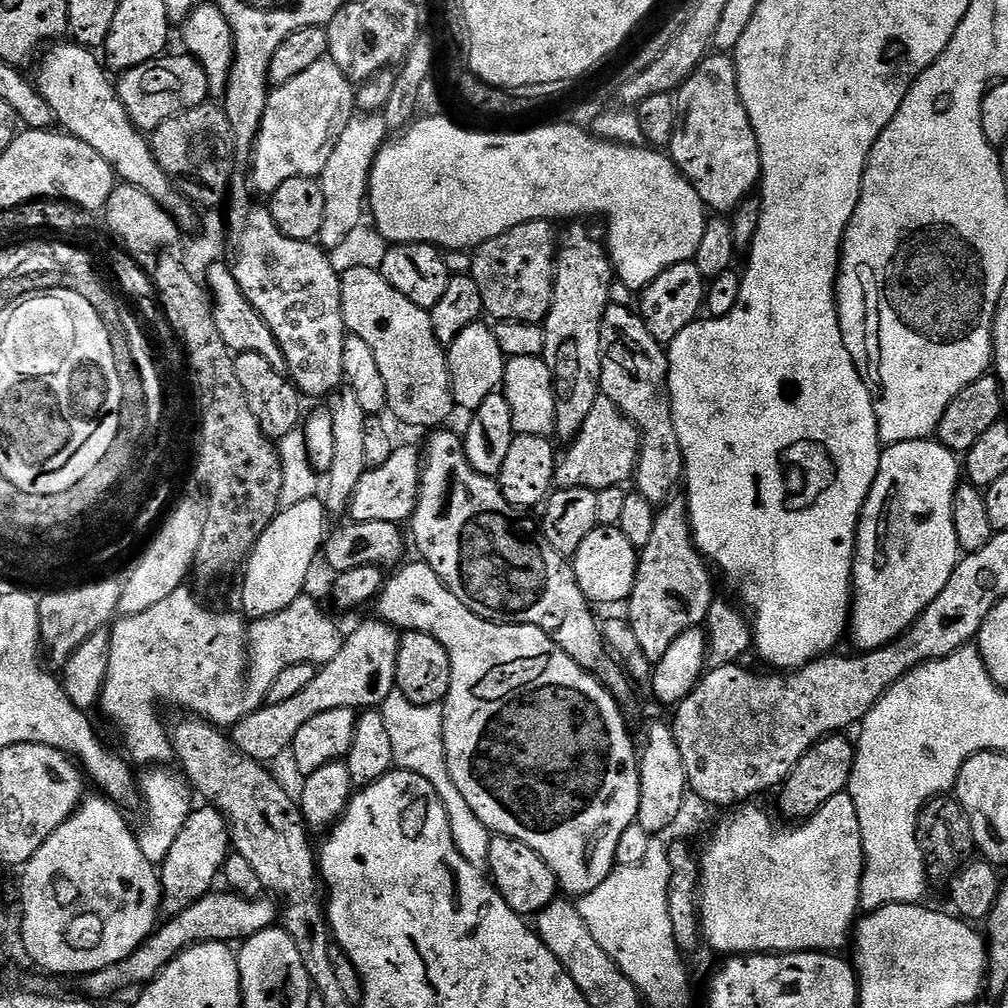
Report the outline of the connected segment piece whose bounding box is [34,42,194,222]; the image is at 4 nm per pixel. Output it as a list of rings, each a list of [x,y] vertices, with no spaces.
[[[60,42],[47,51],[43,53],[44,61],[40,64],[40,73],[34,76],[34,83],[40,89],[42,98],[50,102],[50,110],[54,110],[59,127],[67,135],[86,142],[86,146],[94,146],[94,150],[98,150],[98,154],[110,162],[123,183],[138,186],[150,194],[150,198],[159,200],[162,207],[168,209],[177,221],[190,219],[193,205],[183,195],[175,196],[172,193],[173,181],[156,161],[149,137],[141,134],[128,116],[117,85],[111,80],[113,77],[106,71],[97,53],[75,42]]]

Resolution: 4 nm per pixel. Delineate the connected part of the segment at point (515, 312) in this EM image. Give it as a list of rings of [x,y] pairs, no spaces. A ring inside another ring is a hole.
[[[535,220],[534,222],[522,222],[522,226],[514,226],[514,230],[506,230],[502,234],[498,234],[498,238],[490,238],[487,242],[481,244],[479,248],[475,249],[473,255],[473,266],[470,275],[472,275],[472,277],[474,278],[474,282],[478,282],[478,288],[482,290],[482,302],[484,303],[484,311],[489,317],[491,315],[493,316],[493,321],[503,322],[506,320],[513,320],[514,322],[522,322],[523,324],[540,324],[542,321],[544,321],[545,318],[547,318],[548,311],[550,310],[550,306],[552,305],[552,299],[554,298],[554,282],[556,281],[556,258],[558,255],[558,236],[556,240],[556,232],[552,228],[555,227],[553,221],[551,220]]]

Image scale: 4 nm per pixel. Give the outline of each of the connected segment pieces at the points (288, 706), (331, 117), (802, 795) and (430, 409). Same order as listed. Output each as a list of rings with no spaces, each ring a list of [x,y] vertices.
[[[379,618],[360,624],[344,637],[342,650],[335,658],[317,671],[314,682],[306,690],[294,694],[286,702],[265,703],[263,708],[242,718],[230,729],[230,739],[238,751],[252,760],[269,762],[287,753],[294,738],[310,718],[326,714],[326,710],[351,708],[353,710],[376,710],[383,705],[386,697],[396,686],[396,659],[400,649],[401,633],[391,624],[385,624]]]
[[[328,58],[319,60],[314,66],[310,66],[310,70],[298,74],[298,78],[286,82],[280,88],[272,88],[268,93],[266,114],[262,118],[260,133],[254,145],[256,157],[252,160],[252,180],[256,183],[257,190],[271,194],[278,190],[278,186],[282,186],[282,182],[287,182],[290,178],[319,177],[356,111],[353,81],[344,76],[342,70]]]
[[[833,734],[819,740],[794,766],[791,774],[784,779],[779,789],[780,812],[788,822],[803,822],[808,820],[830,798],[841,795],[847,789],[854,762],[856,761],[856,744],[847,740],[847,735]]]
[[[359,267],[342,273],[344,297],[341,314],[345,329],[362,338],[378,361],[386,381],[387,411],[412,428],[436,430],[454,413],[452,379],[445,345],[434,334],[429,309],[414,306],[406,294],[398,294],[380,271]]]

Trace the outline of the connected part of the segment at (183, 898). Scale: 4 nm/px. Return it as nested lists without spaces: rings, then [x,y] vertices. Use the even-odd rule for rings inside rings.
[[[211,806],[197,807],[186,818],[182,830],[178,830],[178,838],[174,838],[174,846],[170,846],[170,854],[166,854],[164,863],[159,869],[162,889],[162,912],[171,918],[182,914],[186,906],[198,902],[213,891],[212,884],[221,875],[224,859],[230,854],[232,833],[228,817]]]

